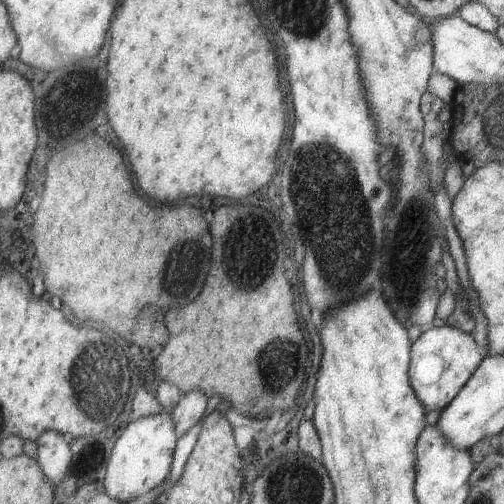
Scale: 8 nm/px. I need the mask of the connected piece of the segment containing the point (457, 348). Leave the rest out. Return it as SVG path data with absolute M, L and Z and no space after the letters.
M447 325L439 328L430 326L422 330L410 348L408 375L409 386L425 412L437 412L445 408L457 396L475 367L481 364L483 357L483 348L479 348L466 332Z

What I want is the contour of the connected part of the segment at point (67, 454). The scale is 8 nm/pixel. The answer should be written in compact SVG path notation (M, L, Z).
M46 430L37 440L37 452L39 464L47 473L51 482L59 484L63 482L65 474L71 468L73 452L71 444L65 440L65 436L56 430Z

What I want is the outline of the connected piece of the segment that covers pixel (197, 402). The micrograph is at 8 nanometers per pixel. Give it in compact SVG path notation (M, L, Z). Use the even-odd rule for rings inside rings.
M191 390L182 395L170 414L173 430L178 437L183 436L197 420L203 418L207 400L207 396L201 390Z

